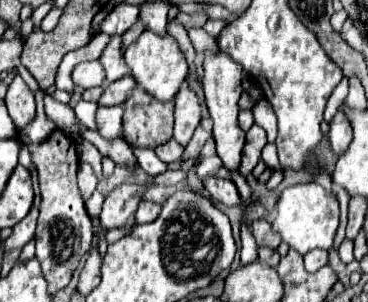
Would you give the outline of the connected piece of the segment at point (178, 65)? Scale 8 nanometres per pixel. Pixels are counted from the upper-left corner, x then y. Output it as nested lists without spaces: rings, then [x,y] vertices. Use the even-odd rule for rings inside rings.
[[[144,30],[140,34],[140,38],[128,46],[126,54],[124,54],[124,60],[130,68],[130,74],[132,78],[136,80],[136,84],[140,88],[144,88],[150,96],[158,98],[160,102],[166,102],[166,100],[172,100],[178,92],[178,74],[182,72],[182,80],[188,76],[188,64],[184,60],[184,54],[180,52],[176,40],[168,34],[168,36],[158,36],[150,30]]]

